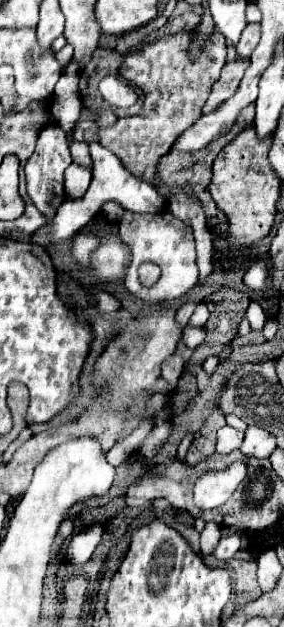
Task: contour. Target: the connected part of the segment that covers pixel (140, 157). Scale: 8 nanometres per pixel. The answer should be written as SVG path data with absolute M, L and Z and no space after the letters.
M180 32L148 44L140 52L128 54L120 66L120 74L144 92L142 114L118 118L114 126L100 130L98 142L114 152L126 170L150 184L154 182L158 160L168 152L172 142L202 116L204 102L226 60L226 40L222 34L214 34L214 40L208 42L204 54L194 62L186 56L188 42L190 32Z

